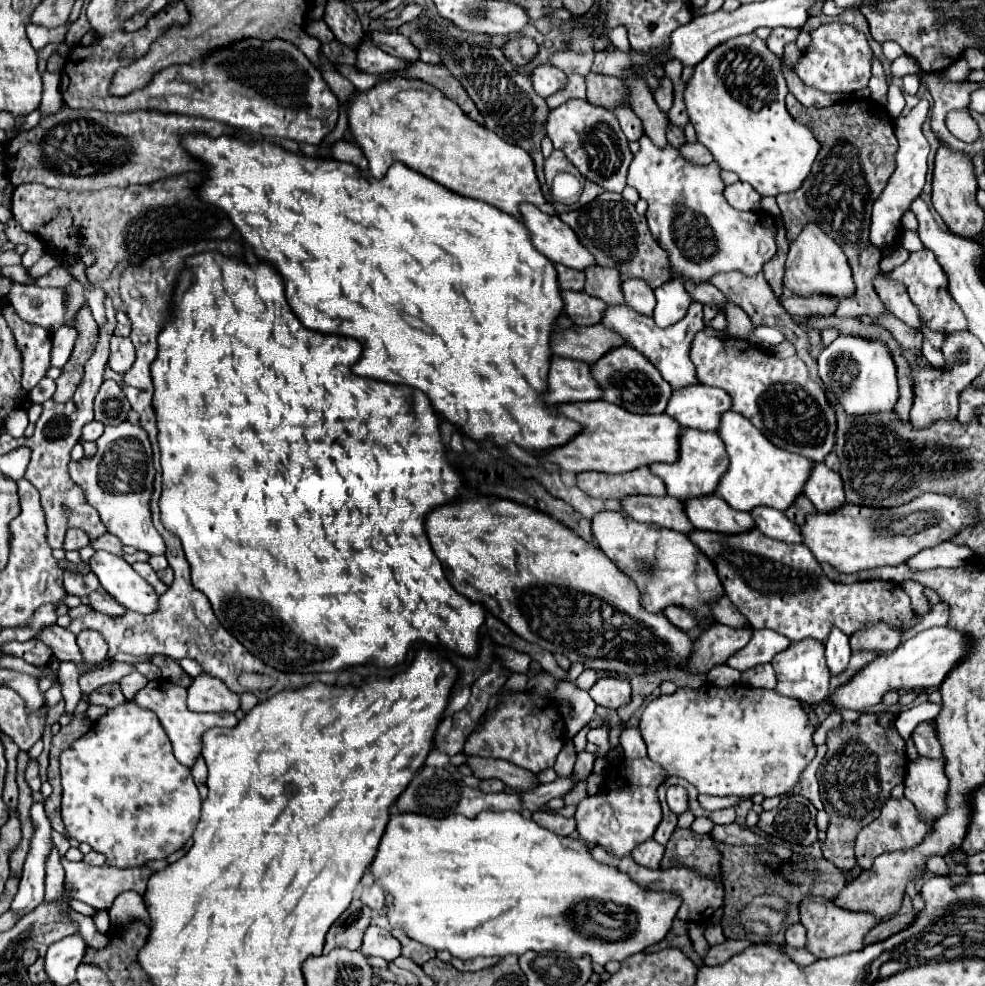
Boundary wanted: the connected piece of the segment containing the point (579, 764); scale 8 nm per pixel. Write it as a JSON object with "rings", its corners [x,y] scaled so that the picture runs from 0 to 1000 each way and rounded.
{"rings":[[[589,762],[589,764],[587,764],[585,776],[583,776],[583,788],[585,788],[585,792],[593,790],[593,788],[601,782],[603,772],[605,772],[605,768],[603,768],[601,764],[597,764],[597,762]]]}

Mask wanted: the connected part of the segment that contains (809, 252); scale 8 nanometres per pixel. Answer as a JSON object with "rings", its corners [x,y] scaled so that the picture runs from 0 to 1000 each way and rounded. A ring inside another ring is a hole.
{"rings":[[[822,226],[814,232],[814,236],[802,246],[802,257],[798,265],[798,277],[796,277],[796,291],[810,299],[843,299],[847,303],[861,303],[867,301],[867,283],[861,269],[861,263],[830,228]]]}

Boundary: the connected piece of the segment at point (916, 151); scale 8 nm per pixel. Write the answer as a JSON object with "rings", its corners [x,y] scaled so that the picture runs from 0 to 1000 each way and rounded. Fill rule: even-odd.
{"rings":[[[934,100],[934,104],[920,119],[912,119],[908,123],[908,135],[912,139],[912,157],[908,157],[910,169],[908,169],[908,177],[904,177],[895,198],[891,198],[891,202],[887,204],[887,224],[883,230],[883,248],[891,251],[893,255],[912,251],[912,242],[916,236],[914,222],[922,214],[922,208],[926,206],[926,202],[932,200],[938,190],[942,143],[936,137],[936,125],[940,121],[940,115],[942,115],[942,102]]]}

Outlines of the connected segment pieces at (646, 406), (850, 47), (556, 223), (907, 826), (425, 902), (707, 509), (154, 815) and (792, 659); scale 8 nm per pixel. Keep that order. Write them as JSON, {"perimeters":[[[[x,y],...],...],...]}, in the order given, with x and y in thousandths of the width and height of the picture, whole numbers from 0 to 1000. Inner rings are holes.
{"perimeters":[[[[629,350],[619,354],[607,368],[601,368],[601,380],[607,384],[607,392],[611,392],[611,405],[623,411],[634,413],[640,419],[672,419],[676,415],[682,392],[668,380],[668,374],[648,360],[640,350]]],[[[857,23],[832,25],[824,31],[824,46],[808,66],[808,76],[816,86],[837,94],[867,94],[881,86],[885,70],[885,50],[879,35]]],[[[530,206],[528,224],[536,232],[542,251],[560,267],[571,267],[587,275],[603,269],[599,255],[591,251],[583,234],[571,226],[566,218],[554,218],[546,210]]],[[[920,808],[902,810],[899,816],[895,818],[893,829],[889,833],[885,833],[883,837],[879,837],[871,845],[871,849],[869,849],[869,873],[875,881],[883,881],[891,867],[902,865],[902,863],[914,863],[914,861],[930,859],[930,855],[934,855],[934,851],[938,851],[940,845],[942,845],[942,837],[932,831],[928,816]]],[[[398,823],[396,825],[396,833],[392,837],[392,843],[388,847],[384,865],[380,869],[380,873],[374,879],[374,885],[380,889],[380,896],[384,900],[388,900],[390,908],[392,908],[392,920],[394,920],[394,934],[398,940],[408,942],[416,952],[443,962],[443,965],[455,965],[459,967],[459,971],[465,973],[481,973],[485,969],[491,971],[514,971],[514,969],[530,969],[536,962],[552,967],[552,965],[573,965],[581,971],[591,971],[591,969],[599,969],[603,977],[615,979],[617,975],[634,975],[636,971],[650,967],[654,960],[668,956],[672,950],[676,950],[686,924],[690,920],[690,912],[684,908],[676,908],[676,906],[658,906],[654,902],[650,902],[644,894],[638,891],[638,887],[625,883],[623,879],[611,877],[607,873],[603,873],[597,865],[597,859],[591,853],[579,851],[579,849],[566,849],[560,843],[544,837],[540,831],[532,829],[530,825],[522,825],[522,823],[514,823],[514,825],[502,825],[502,823],[491,823],[481,831],[469,829],[469,827],[455,827],[449,831],[443,829],[435,829],[435,827],[424,827],[424,825],[406,825],[406,823]],[[615,934],[621,934],[621,938],[625,940],[613,940]]],[[[713,502],[711,506],[694,506],[694,518],[707,537],[729,541],[753,541],[765,534],[761,520],[745,518],[729,502]]],[[[128,711],[99,729],[93,739],[77,749],[61,766],[63,784],[63,833],[67,845],[89,855],[95,863],[108,867],[114,879],[144,879],[150,871],[166,871],[181,863],[193,849],[203,831],[203,804],[193,780],[179,772],[173,749],[158,725]]],[[[814,648],[802,652],[800,658],[788,662],[788,666],[784,668],[784,676],[788,678],[788,687],[790,687],[788,701],[798,707],[806,707],[822,715],[830,715],[843,703],[843,695],[841,695],[843,678],[839,676],[839,668],[837,668],[837,652],[830,648]]]]}

